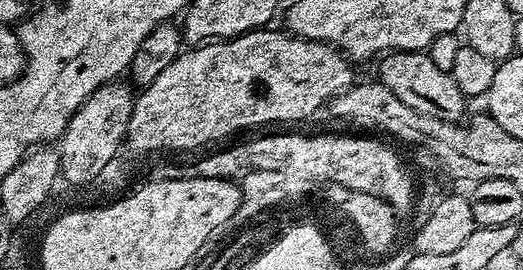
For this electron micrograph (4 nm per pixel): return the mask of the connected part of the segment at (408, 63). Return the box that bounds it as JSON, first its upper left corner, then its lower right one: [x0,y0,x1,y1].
[378,51,467,122]

